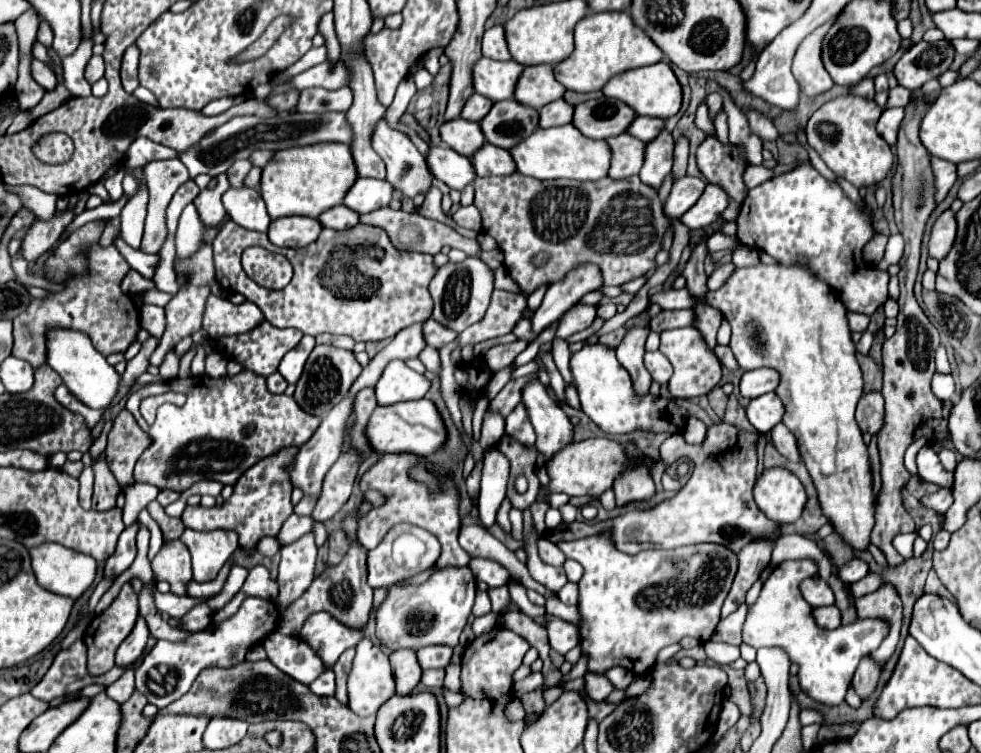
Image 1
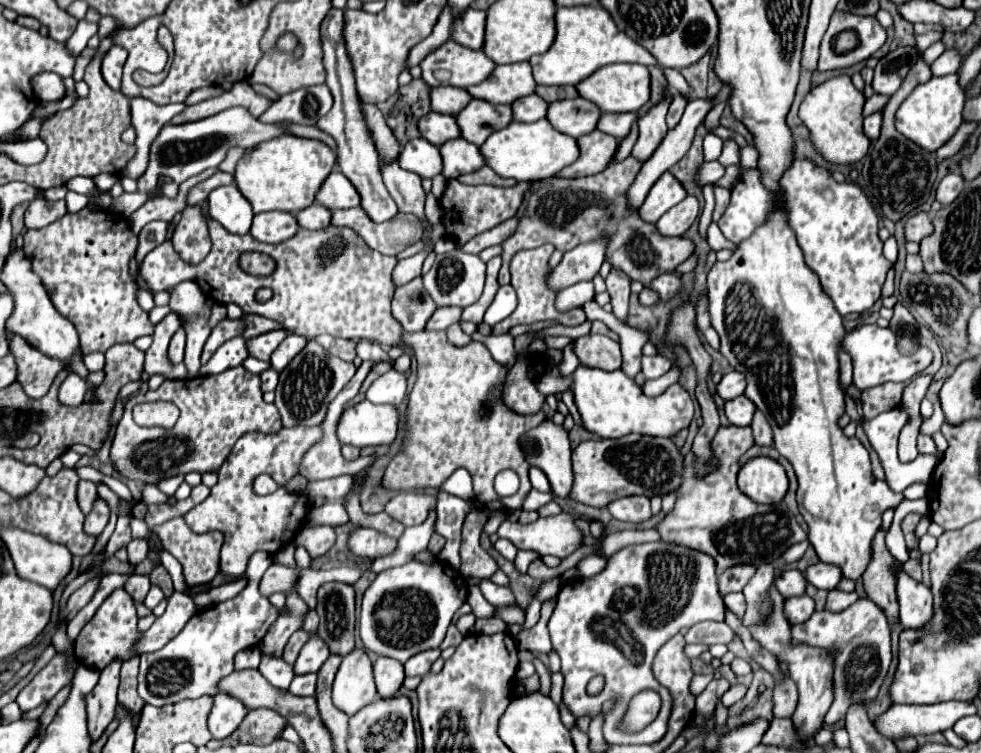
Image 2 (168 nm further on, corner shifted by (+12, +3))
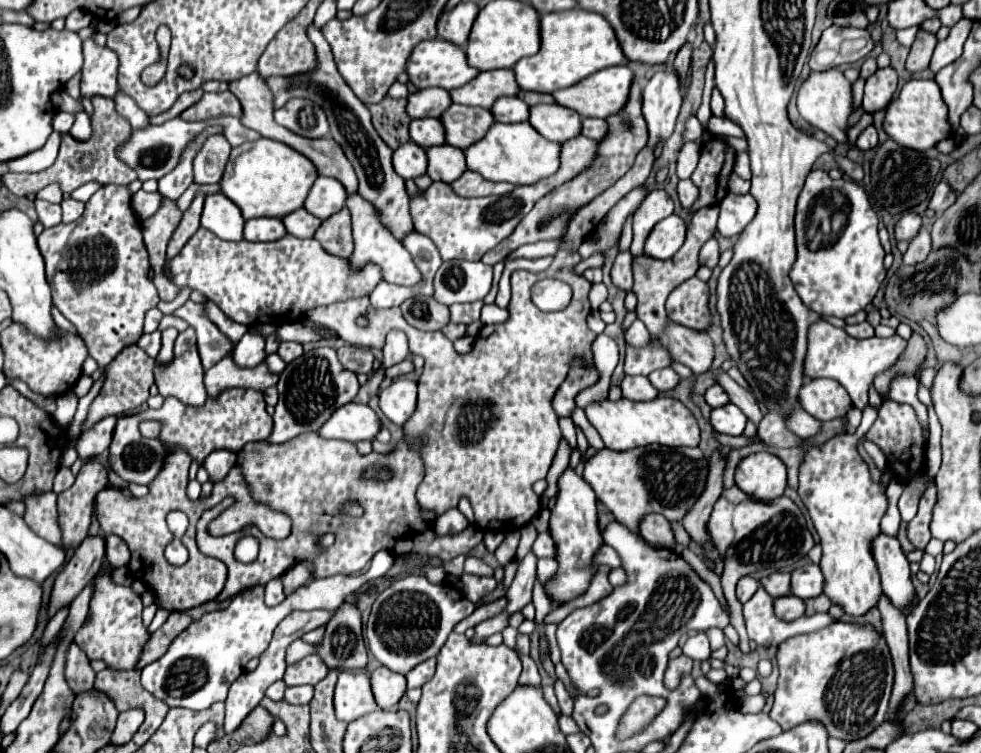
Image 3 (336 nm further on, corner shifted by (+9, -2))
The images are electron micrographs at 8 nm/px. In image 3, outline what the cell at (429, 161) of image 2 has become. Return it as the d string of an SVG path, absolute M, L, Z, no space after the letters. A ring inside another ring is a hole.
M408 141L404 145L400 145L396 151L394 151L394 157L392 157L392 163L394 163L394 169L400 177L404 179L416 179L420 175L426 173L426 149L416 145L414 141Z

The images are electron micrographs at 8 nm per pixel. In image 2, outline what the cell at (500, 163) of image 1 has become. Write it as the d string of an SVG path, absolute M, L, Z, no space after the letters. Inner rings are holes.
M461 138L441 144L439 152L441 152L441 158L443 158L441 174L447 180L457 178L461 174L475 172L477 168L485 166L485 162L481 160L479 148L475 144L469 144L467 140L461 140Z

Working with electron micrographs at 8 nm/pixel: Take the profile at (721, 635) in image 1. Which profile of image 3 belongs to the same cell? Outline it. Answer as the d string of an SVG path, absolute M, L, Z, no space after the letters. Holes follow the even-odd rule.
M706 633L690 635L688 641L684 641L682 651L684 651L684 655L688 655L688 657L692 657L692 659L706 661L706 659L710 657L710 645L708 645L708 637L706 637Z

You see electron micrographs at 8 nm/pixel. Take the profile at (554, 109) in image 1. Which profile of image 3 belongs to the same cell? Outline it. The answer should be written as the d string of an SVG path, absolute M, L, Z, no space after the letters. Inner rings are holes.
M502 97L494 103L492 113L500 123L522 123L528 121L528 105L518 97Z

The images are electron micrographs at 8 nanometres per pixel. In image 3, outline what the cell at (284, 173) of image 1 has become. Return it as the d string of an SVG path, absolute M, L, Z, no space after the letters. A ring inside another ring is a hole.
M262 137L260 141L232 149L220 187L222 193L240 207L244 219L284 217L304 205L308 189L312 189L316 179L316 167L312 167L312 161L308 161L302 153L290 149L286 143Z

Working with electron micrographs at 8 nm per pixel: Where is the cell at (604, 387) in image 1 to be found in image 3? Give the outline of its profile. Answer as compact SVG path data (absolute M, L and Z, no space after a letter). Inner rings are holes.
M606 397L602 401L590 403L584 411L588 421L600 433L604 445L612 451L626 451L650 443L668 445L668 447L682 447L682 445L696 447L700 441L700 429L694 413L680 399L674 397L656 397L654 401L648 403L634 403L626 397L618 401L610 401Z

